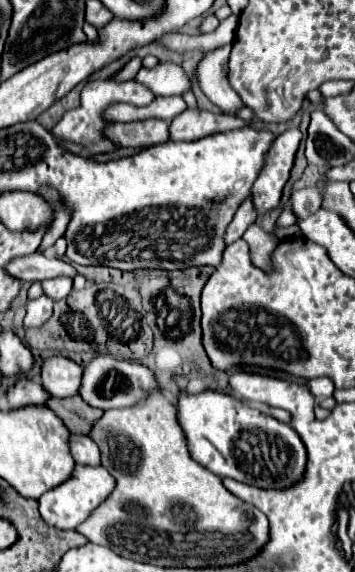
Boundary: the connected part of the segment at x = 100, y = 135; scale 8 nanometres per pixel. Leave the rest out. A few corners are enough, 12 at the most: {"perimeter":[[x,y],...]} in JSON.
{"perimeter":[[90,80],[80,106],[52,128],[88,156],[116,152],[104,112],[118,102],[148,106],[152,90],[136,80]]}

